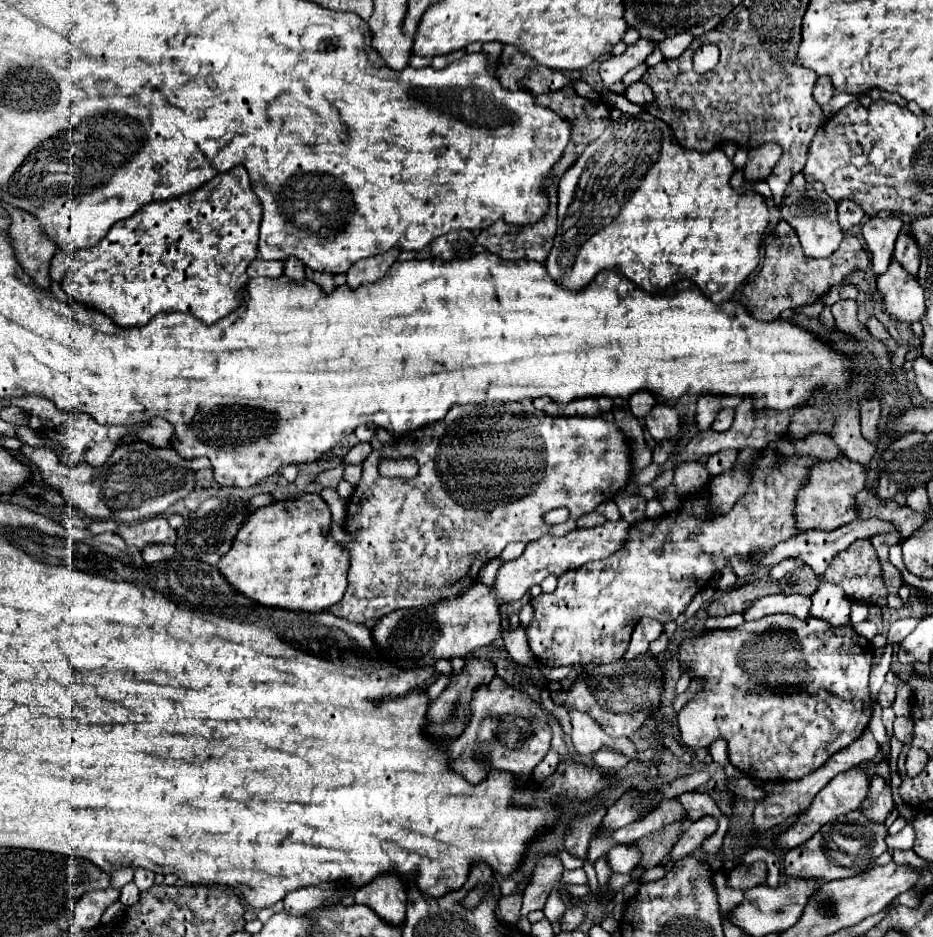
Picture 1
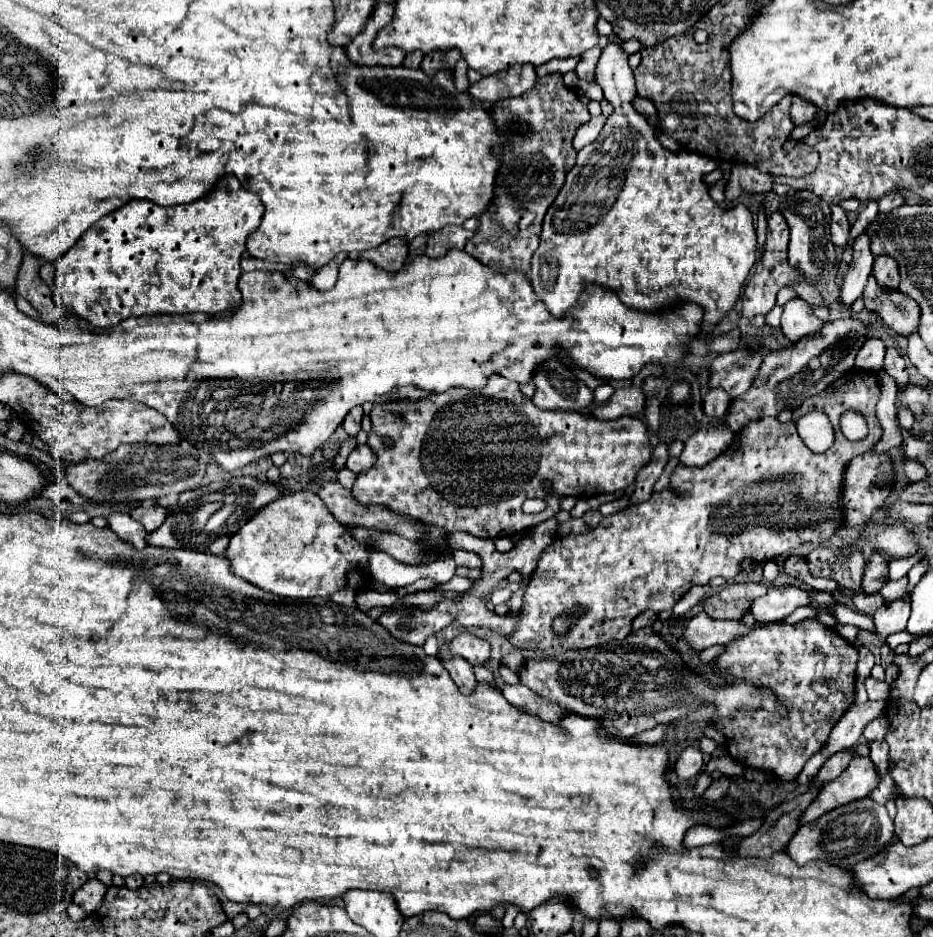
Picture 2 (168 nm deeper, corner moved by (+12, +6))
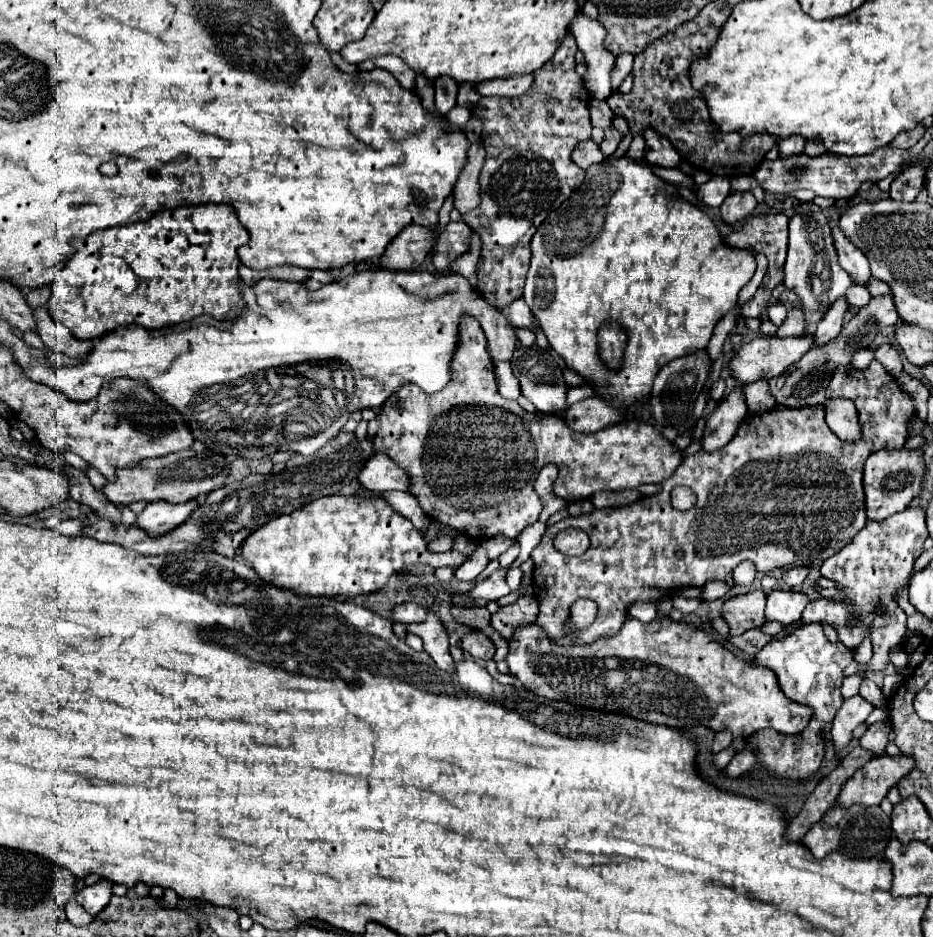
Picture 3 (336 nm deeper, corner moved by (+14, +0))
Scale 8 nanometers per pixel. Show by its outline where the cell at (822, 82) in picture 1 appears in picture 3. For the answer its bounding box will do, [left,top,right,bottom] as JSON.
[778,135,804,155]

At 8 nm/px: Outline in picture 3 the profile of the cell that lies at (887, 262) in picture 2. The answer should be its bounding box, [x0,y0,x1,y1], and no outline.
[770,293,900,409]

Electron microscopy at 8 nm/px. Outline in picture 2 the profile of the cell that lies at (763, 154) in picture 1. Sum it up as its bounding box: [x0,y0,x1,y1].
[724,163,772,203]

